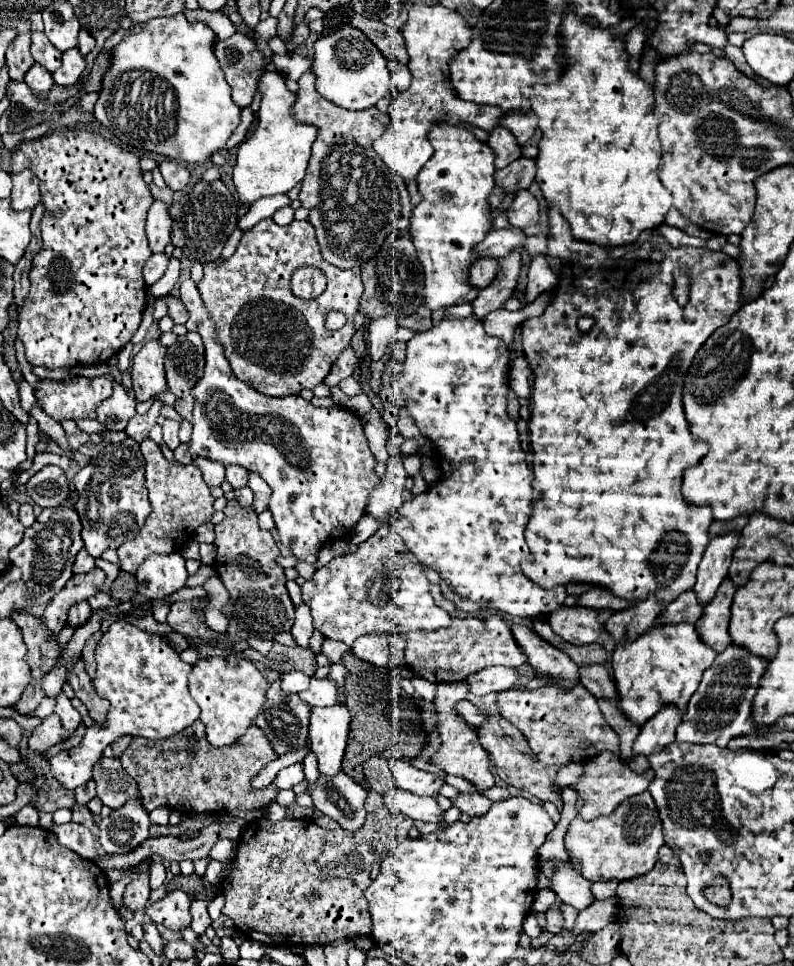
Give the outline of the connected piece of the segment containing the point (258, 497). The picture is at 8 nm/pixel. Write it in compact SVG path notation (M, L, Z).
M249 473L249 487L253 491L253 511L255 513L261 513L267 509L267 503L269 503L269 497L271 497L271 489L269 485L255 473Z

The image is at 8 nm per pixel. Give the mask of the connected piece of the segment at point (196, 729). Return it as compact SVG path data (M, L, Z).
M197 719L193 725L167 739L149 741L135 737L125 753L121 755L121 767L137 781L141 793L141 805L153 811L161 805L181 811L185 815L193 813L215 813L233 809L259 809L275 801L277 791L265 787L263 791L251 789L249 781L269 763L277 759L265 733L251 725L239 741L215 749L207 745L205 725Z

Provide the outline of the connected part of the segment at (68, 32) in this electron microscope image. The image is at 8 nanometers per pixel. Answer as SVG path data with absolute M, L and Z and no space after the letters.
M53 1L43 11L43 23L45 23L45 35L61 53L65 53L71 47L77 47L77 33L81 25L73 13L73 7L67 5L67 1L63 3Z

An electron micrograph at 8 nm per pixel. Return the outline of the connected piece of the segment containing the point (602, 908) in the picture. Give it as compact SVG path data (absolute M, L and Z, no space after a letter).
M615 897L605 899L605 901L593 901L587 909L579 911L577 921L571 935L580 935L584 932L595 933L605 926L609 925L617 915L617 901Z

